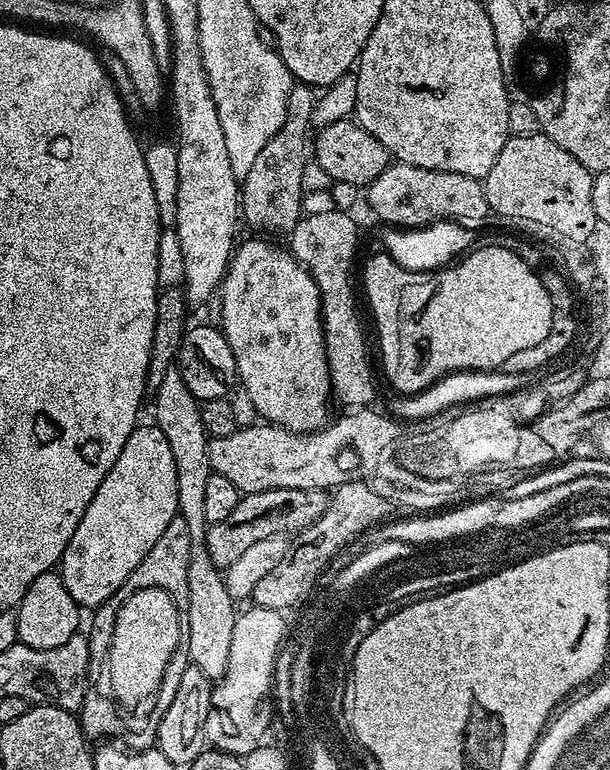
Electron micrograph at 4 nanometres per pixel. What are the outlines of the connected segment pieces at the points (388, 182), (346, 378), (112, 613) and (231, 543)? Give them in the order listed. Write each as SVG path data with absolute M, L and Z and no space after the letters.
M399 162L389 163L388 168L382 170L372 184L367 185L366 200L367 196L368 204L378 219L385 220L385 225L399 226L401 229L421 228L448 220L458 226L480 230L490 217L484 185L473 176Z
M333 210L326 214L304 214L301 215L295 226L290 229L290 236L292 236L292 244L290 243L290 251L295 256L298 263L303 264L308 269L308 273L314 278L314 282L318 286L320 291L320 315L324 322L324 350L328 353L328 362L332 369L332 381L337 393L345 392L348 395L348 400L352 403L352 406L368 406L373 403L372 399L376 396L376 376L372 373L372 356L374 360L374 352L368 349L368 336L364 333L364 324L360 321L360 308L356 305L356 292L358 296L358 288L352 285L352 271L357 271L358 260L356 264L356 247L360 244L360 232L356 229L356 224L351 220L349 213L344 210Z
M177 514L170 522L170 526L166 526L162 538L158 538L158 542L154 542L150 554L146 554L146 558L142 558L142 562L138 562L134 574L130 574L130 578L126 578L126 582L122 582L122 586L118 586L116 593L106 602L98 605L91 613L92 629L87 629L86 632L90 654L106 652L114 634L114 622L120 605L126 602L126 598L130 598L130 594L134 594L138 590L143 588L166 590L166 594L170 594L170 598L174 598L174 606L178 606L180 613L187 613L188 579L186 578L186 566L190 566L190 534L186 530L186 522Z
M273 488L272 490L262 490L261 492L250 492L241 495L238 506L226 518L217 524L207 525L204 534L204 545L208 547L208 553L217 568L227 570L234 562L234 558L239 558L245 550L250 550L254 542L262 542L262 538L274 538L285 534L296 534L301 529L310 527L313 521L319 519L327 512L330 505L330 496L327 491L315 488L314 490L302 490L301 488Z

